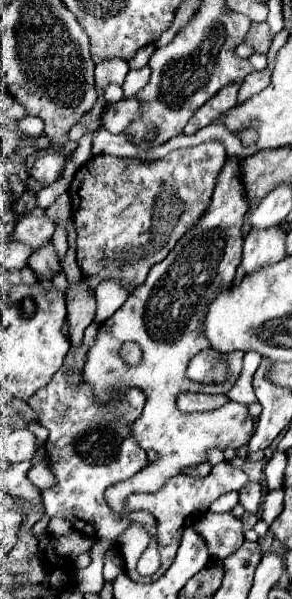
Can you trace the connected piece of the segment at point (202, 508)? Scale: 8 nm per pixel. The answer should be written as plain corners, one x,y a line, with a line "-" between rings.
221,462
217,466
213,466
213,470
209,472
207,478
191,478
191,476
173,476
169,478
169,482
165,484
165,488
161,488
159,492
151,492
151,494
141,494
141,492
135,492
135,494
129,494
129,498
125,500
125,508
128,512
144,510
151,512
157,520
157,540
159,543
159,552
161,552
161,568
150,577
145,577
137,574
135,570
129,570
129,562
125,564
125,570
127,570
127,576
136,582
155,582
165,572
165,568
173,562
175,558
175,552
177,552
177,544
181,542
181,534
183,530
195,522
195,518
199,514
205,514
209,510
209,506
223,494
227,492
233,492
233,490
239,490
243,484
247,482
247,474
239,468
235,468
233,464
229,462

